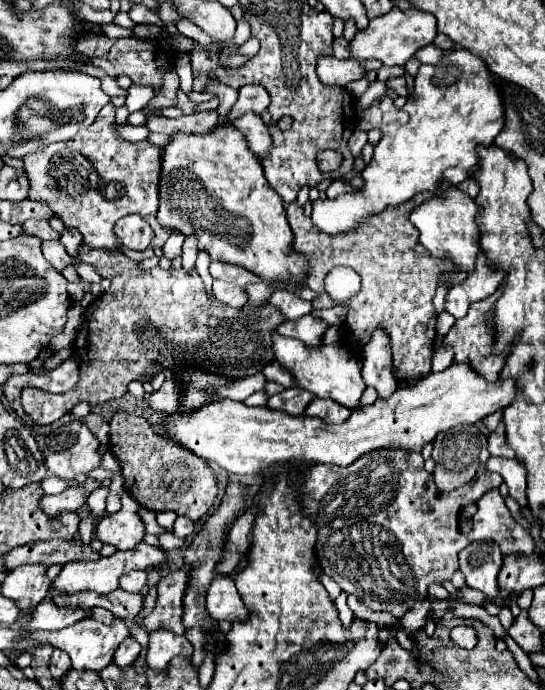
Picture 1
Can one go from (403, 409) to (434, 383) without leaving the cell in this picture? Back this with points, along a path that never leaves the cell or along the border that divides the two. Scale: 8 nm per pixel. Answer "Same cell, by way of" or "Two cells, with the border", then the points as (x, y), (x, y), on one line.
Same cell, by way of (419, 398)

